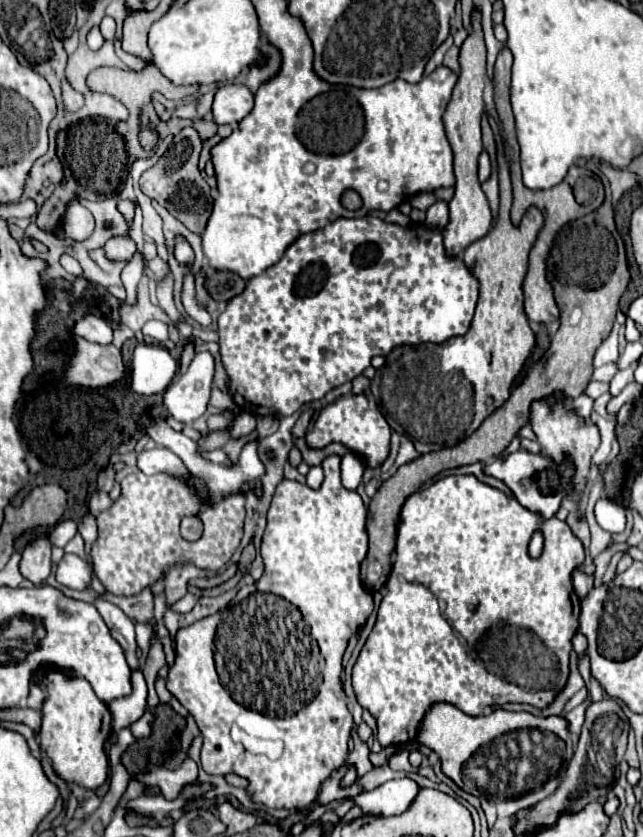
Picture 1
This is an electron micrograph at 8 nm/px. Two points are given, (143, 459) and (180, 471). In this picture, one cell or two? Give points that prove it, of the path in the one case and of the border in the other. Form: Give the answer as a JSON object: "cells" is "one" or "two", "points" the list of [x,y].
{"cells":"one","points":[[162,462]]}

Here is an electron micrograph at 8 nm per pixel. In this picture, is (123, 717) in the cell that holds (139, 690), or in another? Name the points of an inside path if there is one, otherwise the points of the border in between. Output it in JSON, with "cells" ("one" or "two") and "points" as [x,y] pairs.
{"cells":"one","points":[[130,706]]}

